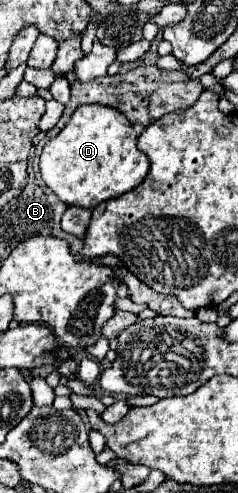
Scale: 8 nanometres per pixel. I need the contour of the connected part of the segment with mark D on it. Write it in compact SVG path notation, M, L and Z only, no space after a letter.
M80 105L62 131L52 137L40 157L40 173L60 201L72 207L94 209L112 197L138 187L148 175L148 157L136 147L136 131L114 107Z

